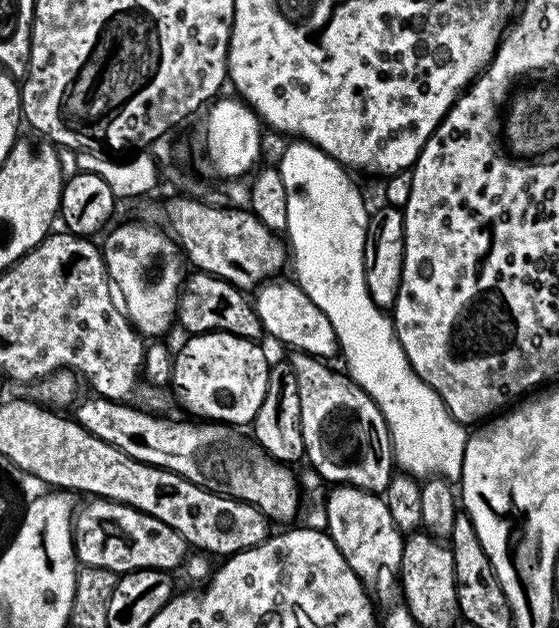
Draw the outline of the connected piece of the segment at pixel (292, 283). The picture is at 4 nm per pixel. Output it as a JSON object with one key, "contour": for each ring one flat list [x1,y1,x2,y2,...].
{"contour":[[273,278,260,285,254,292,254,307,260,327,265,333,268,332,276,340,289,344,289,349,297,352,305,352,317,358,332,358,337,355,338,335,332,325,329,313,323,308,314,306,307,294,301,290,295,279]]}

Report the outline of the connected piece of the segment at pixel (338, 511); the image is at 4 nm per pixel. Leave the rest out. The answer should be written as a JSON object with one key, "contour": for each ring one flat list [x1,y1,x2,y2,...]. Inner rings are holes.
{"contour":[[338,486,333,489,326,502,326,516,329,539,335,542,339,552,348,560,348,565,357,577,372,586,375,599,382,602,392,600,395,569,401,564,404,548,404,536,393,520,391,505,379,495,367,493,363,489,350,486],[386,586,386,590,384,590]]}

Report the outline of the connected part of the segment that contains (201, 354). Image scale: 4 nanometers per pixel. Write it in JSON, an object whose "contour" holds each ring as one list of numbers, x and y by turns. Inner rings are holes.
{"contour":[[197,332,175,353,172,383,176,396,193,412,193,417,229,426,251,425,266,398,270,359,257,341,229,332]]}

